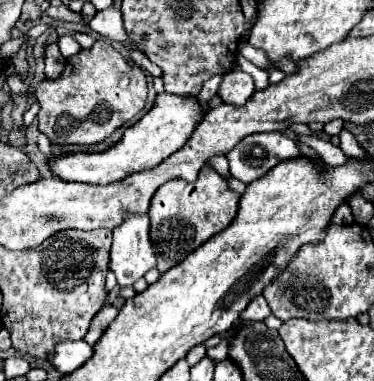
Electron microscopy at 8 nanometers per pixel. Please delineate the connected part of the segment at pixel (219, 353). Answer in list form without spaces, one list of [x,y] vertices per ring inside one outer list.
[[[224,337],[222,341],[220,341],[220,345],[216,345],[216,347],[212,347],[212,349],[208,349],[208,357],[214,357],[214,363],[220,363],[220,361],[224,361],[226,359],[226,349],[228,349],[228,341],[226,341],[228,337]]]

